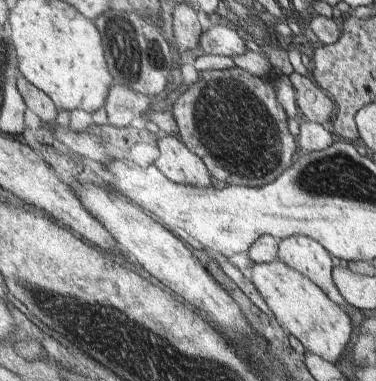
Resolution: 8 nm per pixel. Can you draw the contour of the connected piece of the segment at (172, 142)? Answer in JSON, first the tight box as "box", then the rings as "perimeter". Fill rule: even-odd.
{"box":[154,136,213,188],"perimeter":[[[158,136],[160,156],[154,165],[180,185],[191,185],[197,188],[209,188],[213,185],[211,173],[203,159],[183,143],[179,137]]]}

